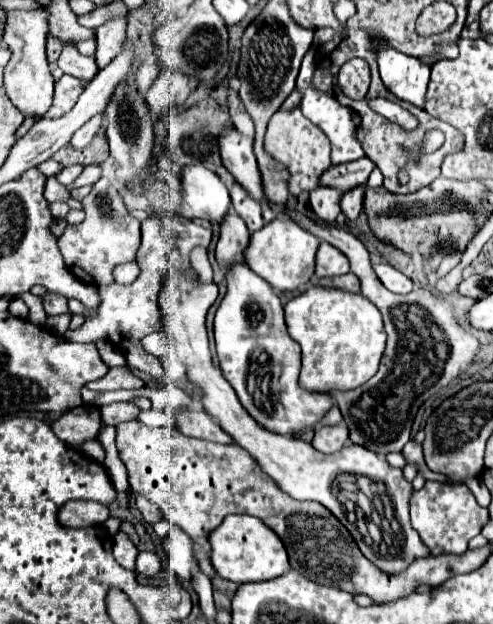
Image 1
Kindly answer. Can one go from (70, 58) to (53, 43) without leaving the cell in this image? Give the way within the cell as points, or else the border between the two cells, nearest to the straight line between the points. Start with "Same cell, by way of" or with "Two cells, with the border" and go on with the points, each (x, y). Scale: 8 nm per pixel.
Two cells, with the border (57, 67), (57, 61), (60, 57), (60, 54), (62, 53), (63, 43)

